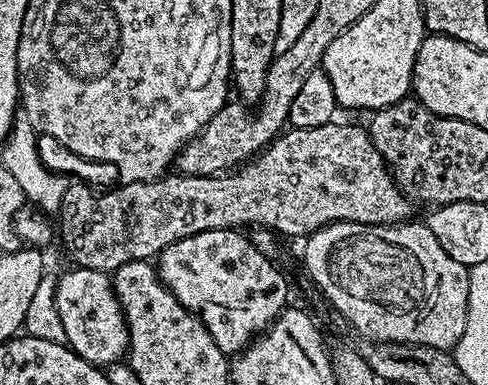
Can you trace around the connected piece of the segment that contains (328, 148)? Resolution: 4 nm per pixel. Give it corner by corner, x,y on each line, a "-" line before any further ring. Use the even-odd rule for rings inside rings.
331,123
320,127
308,127
307,129
287,128
285,132
274,138
261,153
253,159
245,162
241,167
228,171
223,175
212,177
187,177
185,175
163,175
157,181
137,181
136,183
119,184
119,189
110,189
107,193
93,193
86,185
71,183
68,191
64,191
64,203
60,220
62,220
62,241
66,244
66,249
70,252
70,257
75,266
83,269
95,269
101,273
113,274
124,263
133,261
144,261
157,258
159,253
165,251
172,243
184,239
188,235
196,235
200,231
212,231
213,229
236,229
243,227
265,227
274,230
275,234
286,237
299,237
305,239
317,229
322,229
326,225
331,225
334,221
351,221
352,223
364,223
365,225
397,225
411,220
410,208
412,202
409,197
403,195
398,184
394,182
394,174
386,165
386,160
376,151
372,143
369,132
358,125
338,125

